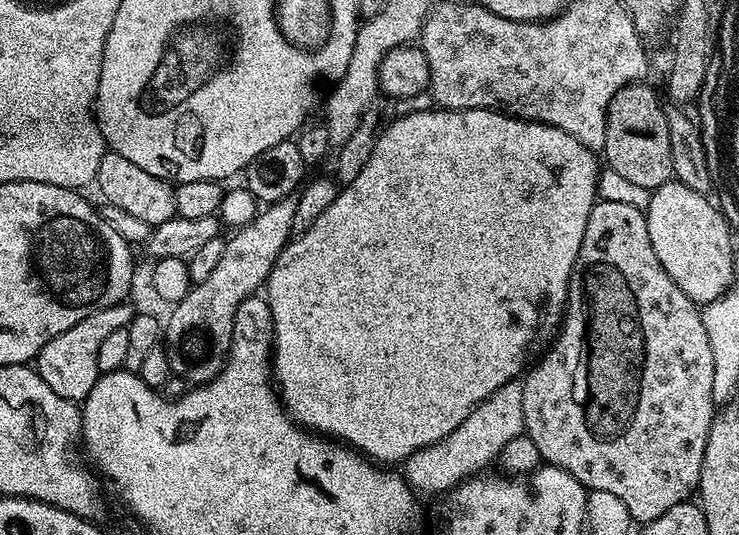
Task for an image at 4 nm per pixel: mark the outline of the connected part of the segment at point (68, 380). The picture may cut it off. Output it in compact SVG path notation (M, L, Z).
M121 302L114 306L97 308L90 312L78 326L70 326L70 330L62 330L42 350L37 354L34 367L37 374L58 394L58 398L66 398L73 402L82 402L94 390L94 382L102 373L98 370L98 349L102 346L102 341L114 330L127 328L134 315L131 303Z

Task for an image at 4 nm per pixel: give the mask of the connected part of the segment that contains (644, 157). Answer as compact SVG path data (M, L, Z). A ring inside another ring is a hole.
M644 82L628 84L615 95L612 105L608 108L606 142L602 149L602 156L608 159L607 167L611 171L622 174L622 178L634 182L637 186L646 186L650 190L655 190L673 179L670 162L670 130L664 113L665 105L660 104L657 94L646 85L647 83Z

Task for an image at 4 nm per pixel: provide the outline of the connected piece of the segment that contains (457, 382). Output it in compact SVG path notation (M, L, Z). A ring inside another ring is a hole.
M453 108L451 110L435 110L436 112L412 112L409 116L400 116L392 125L381 131L378 142L374 146L374 154L370 154L366 166L354 178L354 182L343 185L336 193L336 200L318 214L318 222L310 226L295 238L278 254L268 276L266 299L272 315L272 375L278 395L284 405L285 412L292 417L301 428L309 429L319 435L338 440L373 462L384 466L396 466L396 463L407 461L420 448L429 448L440 440L445 440L450 433L458 430L465 417L477 408L490 394L494 394L506 382L517 379L555 341L563 323L568 306L568 283L574 270L574 262L578 258L578 250L582 246L582 234L586 234L586 222L590 218L590 210L598 199L601 165L596 165L597 153L587 148L578 138L566 134L566 130L558 130L549 124L540 124L537 120L521 120L519 116L509 116L506 112L494 112L490 108Z

